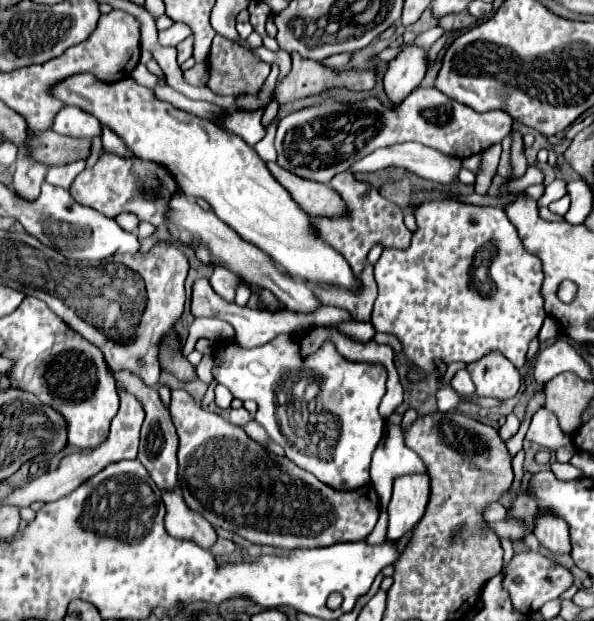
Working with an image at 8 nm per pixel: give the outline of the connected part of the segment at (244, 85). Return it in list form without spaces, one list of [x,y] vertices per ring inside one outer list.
[[[216,35],[214,37],[214,43],[212,43],[212,49],[210,49],[210,57],[208,57],[208,65],[210,65],[210,81],[208,81],[208,87],[218,93],[218,95],[246,95],[246,97],[238,97],[236,105],[240,109],[260,109],[264,107],[256,93],[258,89],[262,87],[264,79],[268,77],[270,73],[270,65],[260,61],[256,55],[252,55],[246,47],[238,45],[236,41],[232,39],[226,39],[226,37],[220,37]]]

